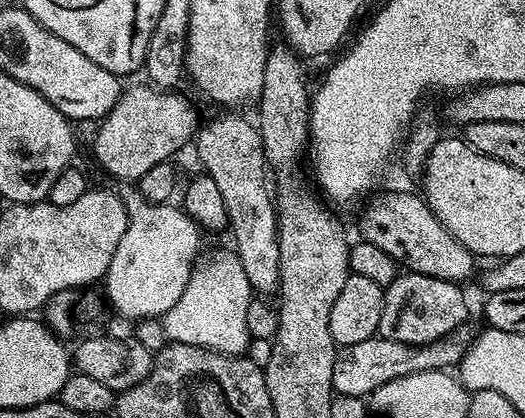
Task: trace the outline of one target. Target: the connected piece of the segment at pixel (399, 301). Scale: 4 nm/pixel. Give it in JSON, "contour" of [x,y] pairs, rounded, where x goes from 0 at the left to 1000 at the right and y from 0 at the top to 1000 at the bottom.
{"contour":[[[787,653],[760,656],[733,689],[720,801],[783,830],[829,821],[890,770],[888,715],[880,708],[880,694],[874,679],[830,663]]]}

